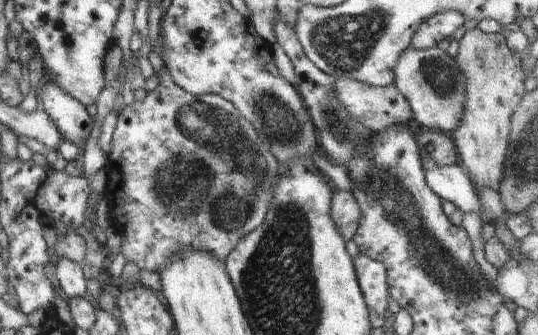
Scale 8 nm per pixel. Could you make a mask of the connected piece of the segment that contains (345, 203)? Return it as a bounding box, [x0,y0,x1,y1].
[331,190,361,241]

